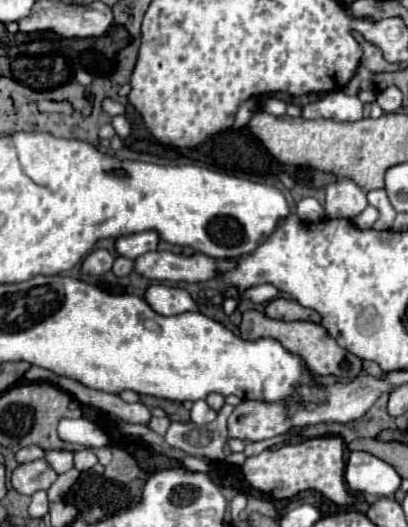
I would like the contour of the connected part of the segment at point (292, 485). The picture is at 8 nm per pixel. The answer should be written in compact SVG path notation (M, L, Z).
M336 435L306 439L298 445L270 447L256 457L248 457L246 467L242 465L242 473L246 469L246 481L272 499L290 499L300 491L316 489L334 505L350 505L352 497L344 485L344 459L340 453L344 453L342 439Z

